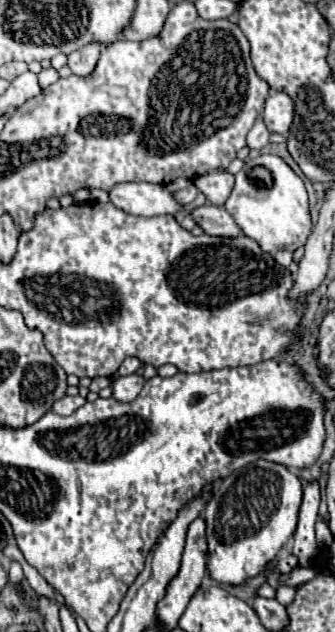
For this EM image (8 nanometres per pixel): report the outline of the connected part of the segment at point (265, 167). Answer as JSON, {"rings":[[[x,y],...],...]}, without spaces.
{"rings":[[[258,155],[244,163],[226,201],[226,211],[236,219],[244,235],[254,239],[270,255],[278,251],[296,251],[306,245],[314,227],[306,187],[278,155]]]}

